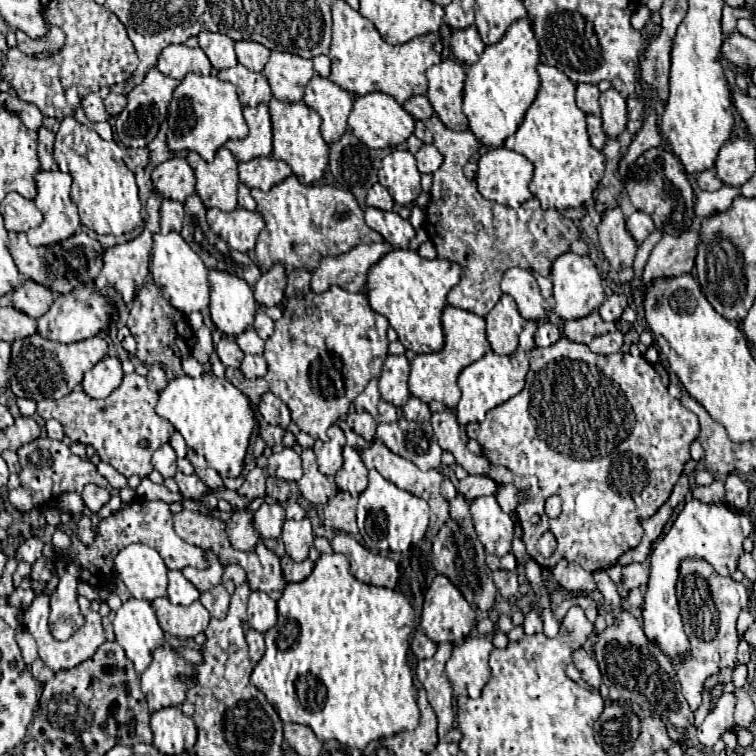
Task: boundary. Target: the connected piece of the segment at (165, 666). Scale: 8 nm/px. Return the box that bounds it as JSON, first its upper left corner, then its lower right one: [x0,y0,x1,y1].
[142,644,196,712]

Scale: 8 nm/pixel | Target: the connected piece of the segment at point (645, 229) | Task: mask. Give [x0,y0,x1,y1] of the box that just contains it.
[626,210,654,244]

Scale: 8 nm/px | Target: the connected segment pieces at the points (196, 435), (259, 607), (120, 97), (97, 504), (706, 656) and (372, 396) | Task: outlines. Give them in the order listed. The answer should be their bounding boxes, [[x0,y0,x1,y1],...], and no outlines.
[[156,372,254,476],[248,592,278,632],[104,92,126,116],[82,484,110,512],[676,558,748,710],[354,380,380,418]]

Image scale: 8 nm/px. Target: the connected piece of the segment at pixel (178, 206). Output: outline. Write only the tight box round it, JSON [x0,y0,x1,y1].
[160,200,184,234]

